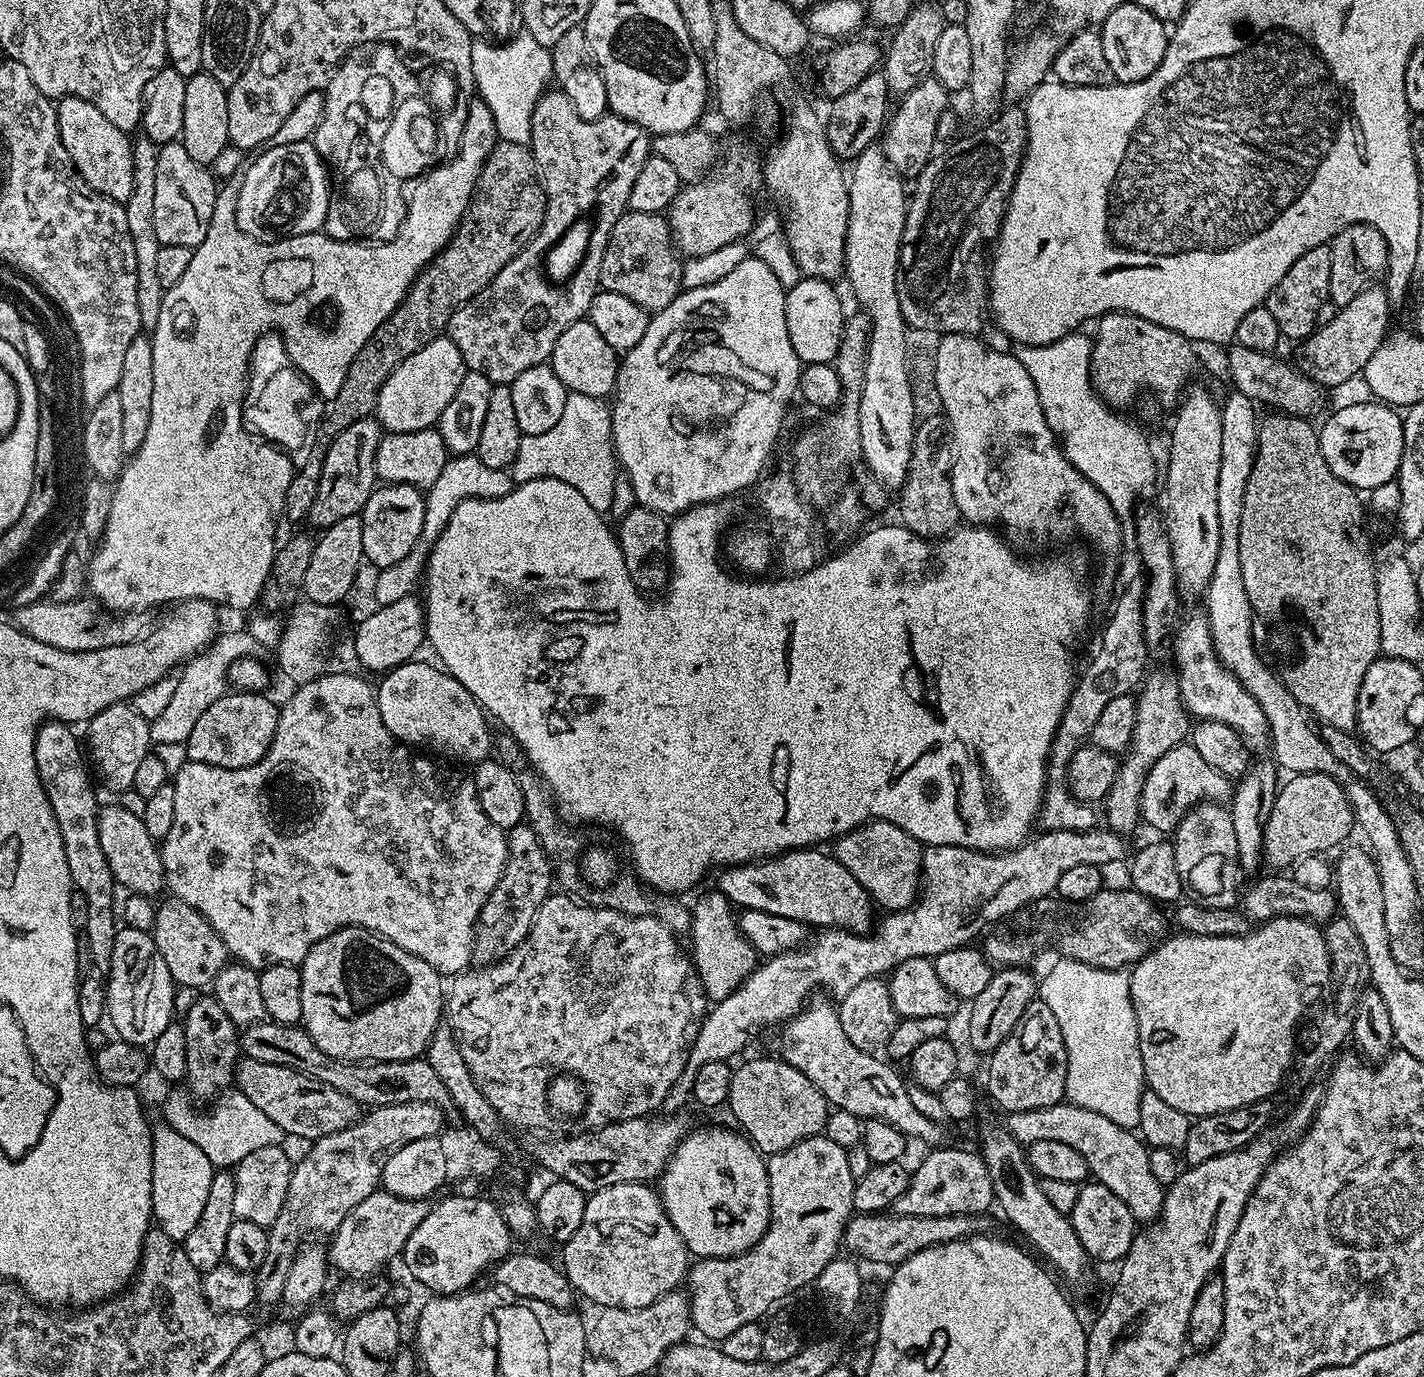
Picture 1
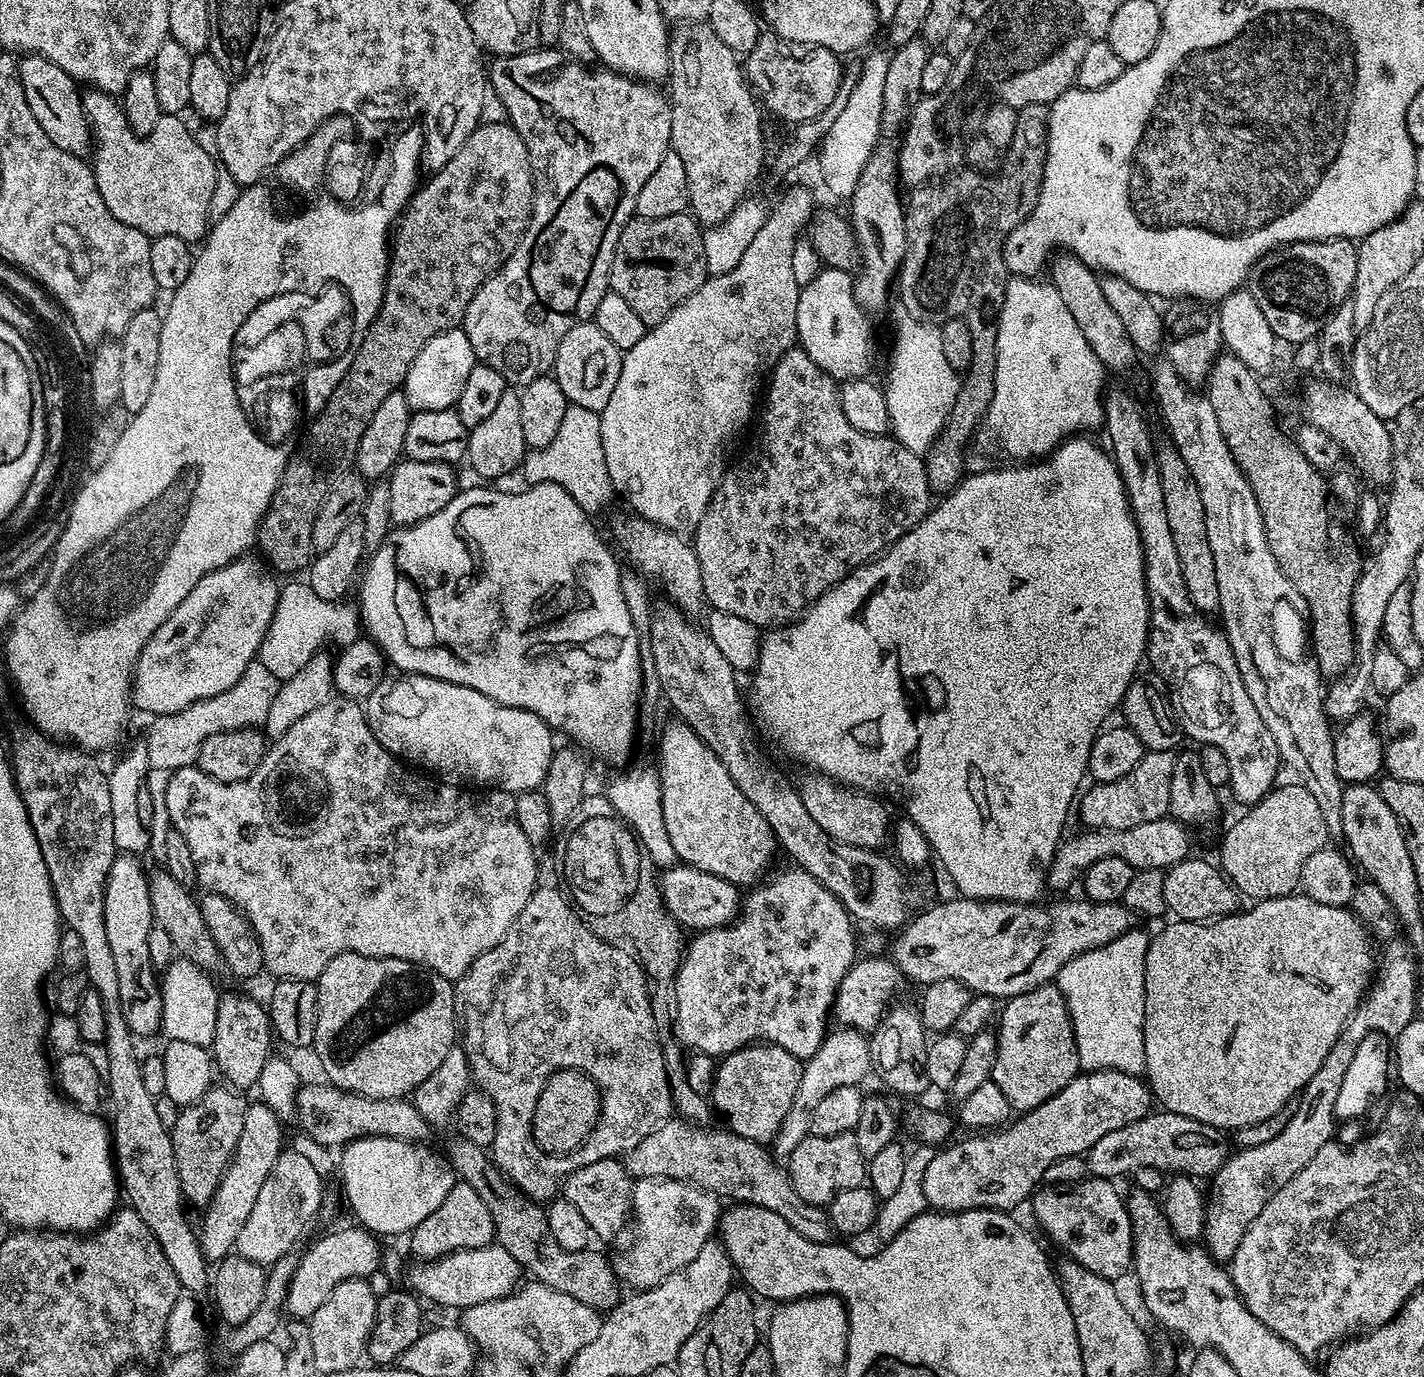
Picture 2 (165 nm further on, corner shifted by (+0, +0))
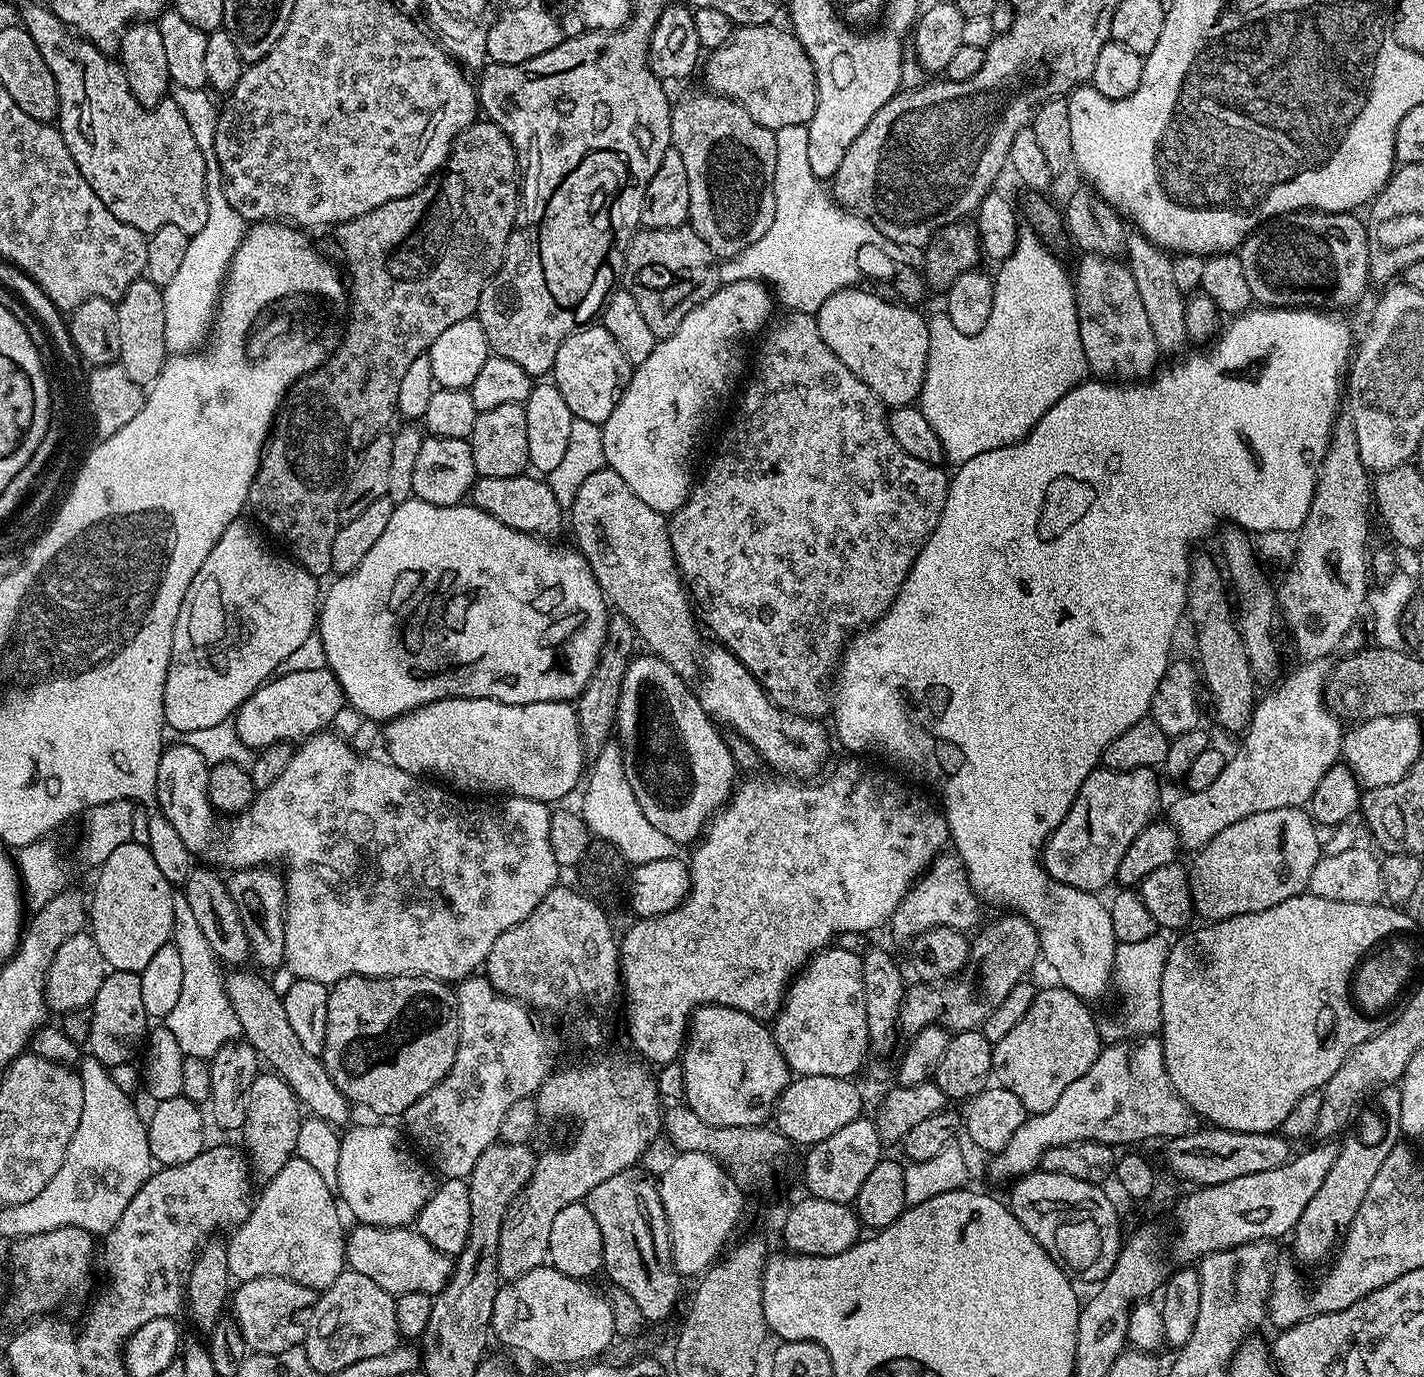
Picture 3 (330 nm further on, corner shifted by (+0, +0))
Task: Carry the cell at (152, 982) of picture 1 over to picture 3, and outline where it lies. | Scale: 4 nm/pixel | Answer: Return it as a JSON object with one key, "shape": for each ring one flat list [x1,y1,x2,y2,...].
{"shape":[[131,842,118,846,118,850,114,850,114,854,110,854,110,858,106,858,106,862,102,865,99,865,98,871,100,872,96,876,96,889,93,890,92,896,90,892,90,935,94,938,94,942,98,942,98,950,102,950,102,958,104,959,105,965,109,969,115,970,117,972,143,972,146,966,150,963,150,958,154,956,155,953,162,948,166,943,169,943,172,938,172,927,174,926,174,886,170,882,166,882,166,877,162,874,162,870,158,870,158,862,154,858,151,848,146,844,133,844]]}

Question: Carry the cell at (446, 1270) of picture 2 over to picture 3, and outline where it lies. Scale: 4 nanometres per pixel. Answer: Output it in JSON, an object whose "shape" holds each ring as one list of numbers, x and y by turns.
{"shape":[[360,1224,356,1229,347,1233,344,1242,344,1258,347,1267,358,1274,366,1274,366,1278,378,1282,378,1286,382,1286,382,1290,392,1293,398,1297,402,1294,410,1294,411,1292,421,1292,430,1297,435,1297,437,1292,441,1292,446,1286,446,1282,452,1276,454,1267,453,1257,447,1256,445,1252,434,1250,434,1246,430,1246,430,1242,426,1242,426,1238,422,1238,419,1232,411,1227,403,1228,379,1228,373,1224]]}

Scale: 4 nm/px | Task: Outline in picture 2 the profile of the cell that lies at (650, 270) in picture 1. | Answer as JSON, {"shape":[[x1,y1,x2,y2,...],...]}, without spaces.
{"shape":[[688,212,670,218,633,218,622,230,608,275,608,287,638,313,645,326,662,322,709,277,704,233]]}

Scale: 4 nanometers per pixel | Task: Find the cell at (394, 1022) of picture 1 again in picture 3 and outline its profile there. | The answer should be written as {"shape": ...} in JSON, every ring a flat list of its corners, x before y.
{"shape":[[347,976,329,987,324,1068,334,1086,353,1105,361,1104,377,1112,377,1117,403,1117,404,1111,414,1106,422,1094,434,1090,446,1078,450,1066,454,1066,459,1037,456,993,443,980,432,980,429,976]]}

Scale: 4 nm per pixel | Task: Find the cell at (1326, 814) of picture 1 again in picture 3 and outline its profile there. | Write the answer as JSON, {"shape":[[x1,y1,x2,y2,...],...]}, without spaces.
{"shape":[[1303,807,1283,808,1282,810,1262,810,1262,814,1250,814,1250,818,1242,818,1238,822,1234,822,1234,826,1226,826,1226,830,1222,830,1205,848,1199,849,1195,853,1196,856,1190,863,1188,868,1188,885,1190,886,1190,894,1192,895,1192,907,1197,917,1205,916,1203,919,1208,922,1218,920,1229,920,1238,914,1254,914,1258,910,1270,910,1270,906,1278,906,1278,902,1286,902,1286,898,1294,898,1301,895,1307,889,1308,879,1310,878,1310,870,1314,870,1314,866,1320,860,1322,849,1320,849,1320,836,1318,833,1318,825,1311,815]]}

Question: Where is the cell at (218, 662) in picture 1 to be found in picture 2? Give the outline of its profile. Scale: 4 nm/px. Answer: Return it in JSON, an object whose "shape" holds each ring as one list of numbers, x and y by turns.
{"shape":[[253,662,242,674,242,678,238,678,238,682,230,686,230,690,214,694,214,698,194,702,186,706,186,710,155,717,148,728,148,737,143,737,142,740,146,746,149,769,156,771,157,768,163,774,171,774,180,768,193,767,198,758,198,750,202,750,202,742,206,742,210,734,263,725,281,683,264,665]]}

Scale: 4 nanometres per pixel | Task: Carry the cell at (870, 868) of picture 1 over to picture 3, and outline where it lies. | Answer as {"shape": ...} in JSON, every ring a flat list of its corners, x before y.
{"shape":[[606,466,594,474,590,474,590,478,586,478,586,482,582,482,582,487,579,488,578,494,572,503,570,515,572,515,572,532,576,535,576,541,574,541,575,547,586,558,586,562,590,566,590,570,598,582,598,586,604,591,605,601,607,601,615,611,622,613,624,617,632,623,637,637,639,637,643,643,644,640,648,643,647,651,651,653,651,655,662,658,662,662,669,664,671,668,673,668,674,671,689,684,692,691,696,693,696,697,702,706,702,710,708,713,709,716,715,721,718,721,721,725,729,724,729,726,733,728,731,731,735,733,735,735,742,737,746,742,750,742,750,746,754,746,754,750,760,756,761,761,763,761,765,765,768,763,769,766,772,767,769,769,775,770,779,775,785,778,815,777,817,773,825,767,824,759,828,756,828,736,830,740,829,729,827,732,827,730,820,725,823,723,821,723,819,719,810,716,799,716,793,712,787,712,785,708,779,708,766,694,766,690,763,686,756,681,754,674,750,674,750,670,746,670,744,663,742,663,729,648,724,647,724,645,719,642,713,642,711,639,708,639,709,641,704,640,705,633,698,627,697,613,690,603,686,585,681,577,674,554,672,553,670,538,668,537,668,520,666,519,665,513,650,510,650,506,646,506,646,502,642,502,642,498,638,498,638,494,634,494,634,490,630,490,630,486,626,486,626,482,622,482,622,478,618,478,618,474,615,470]]}

